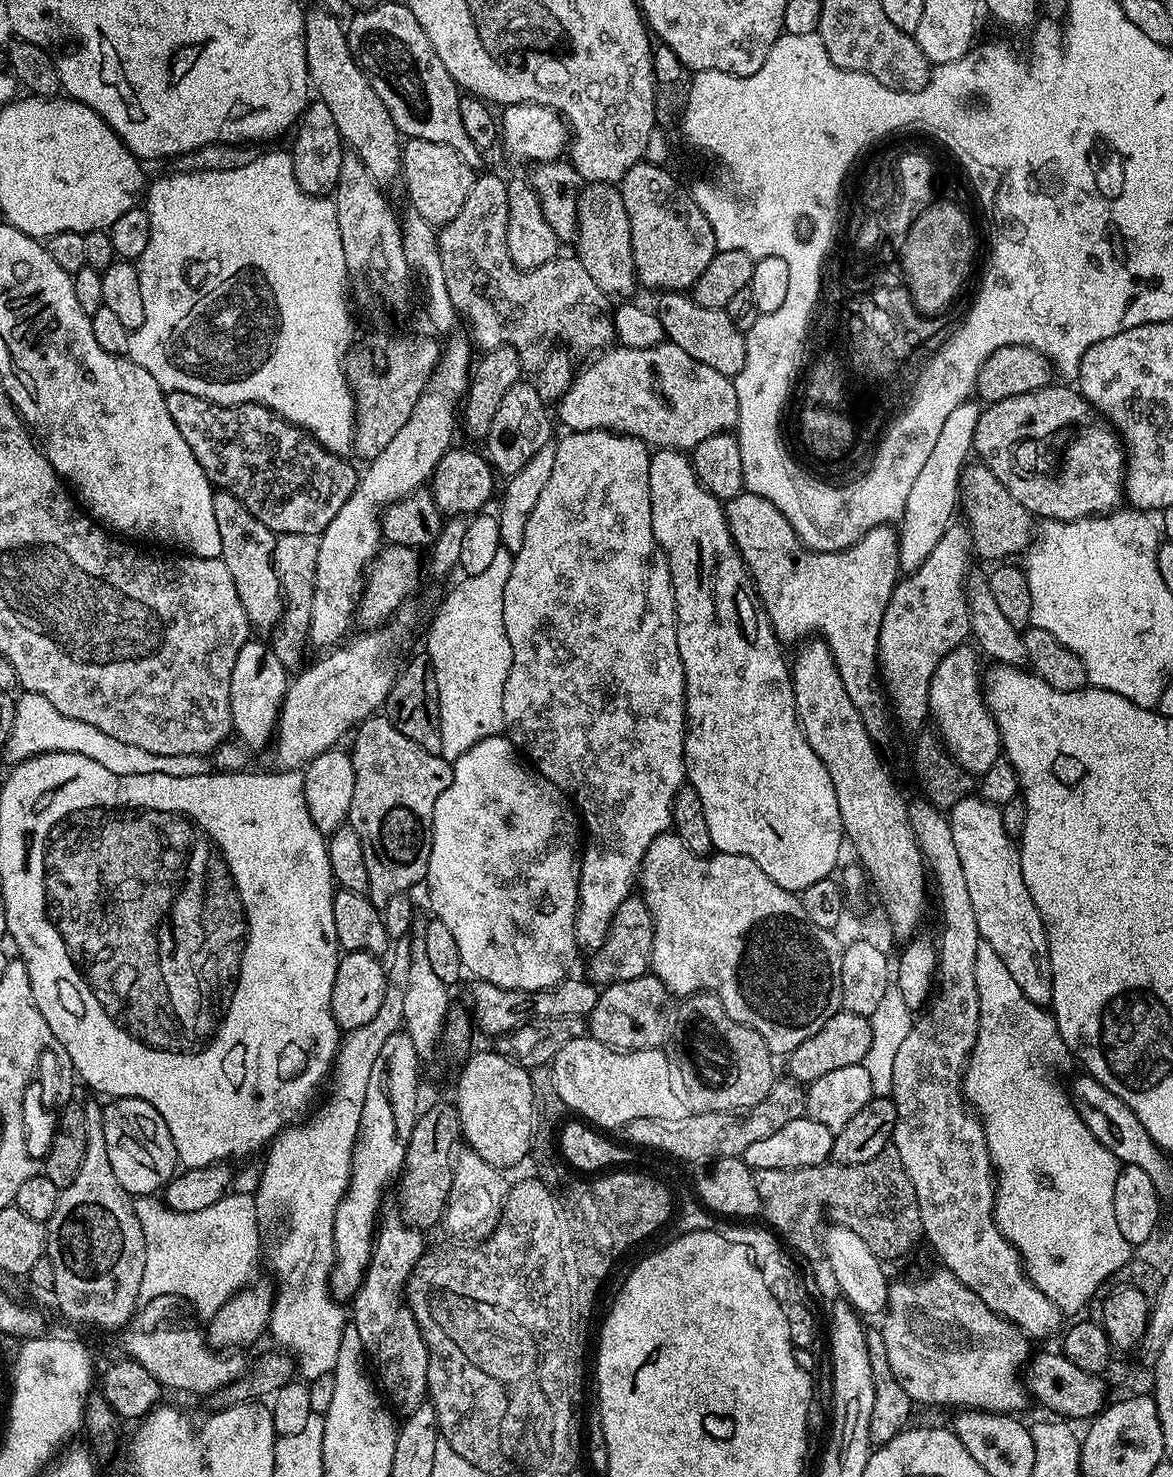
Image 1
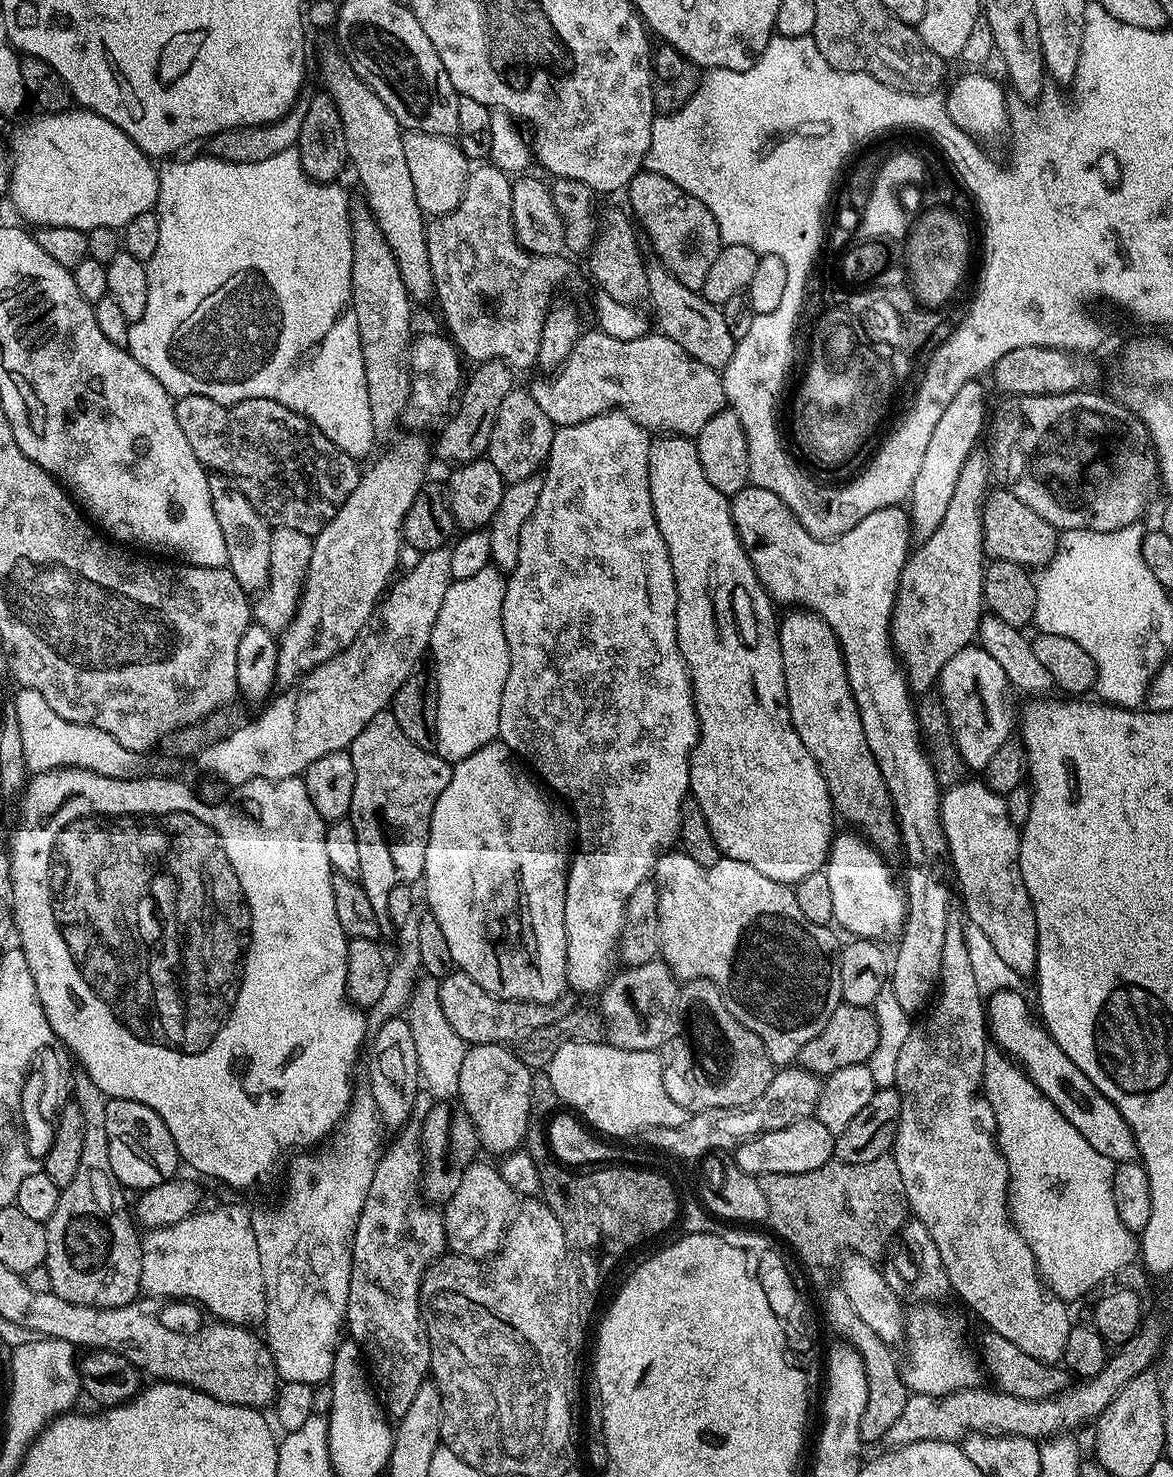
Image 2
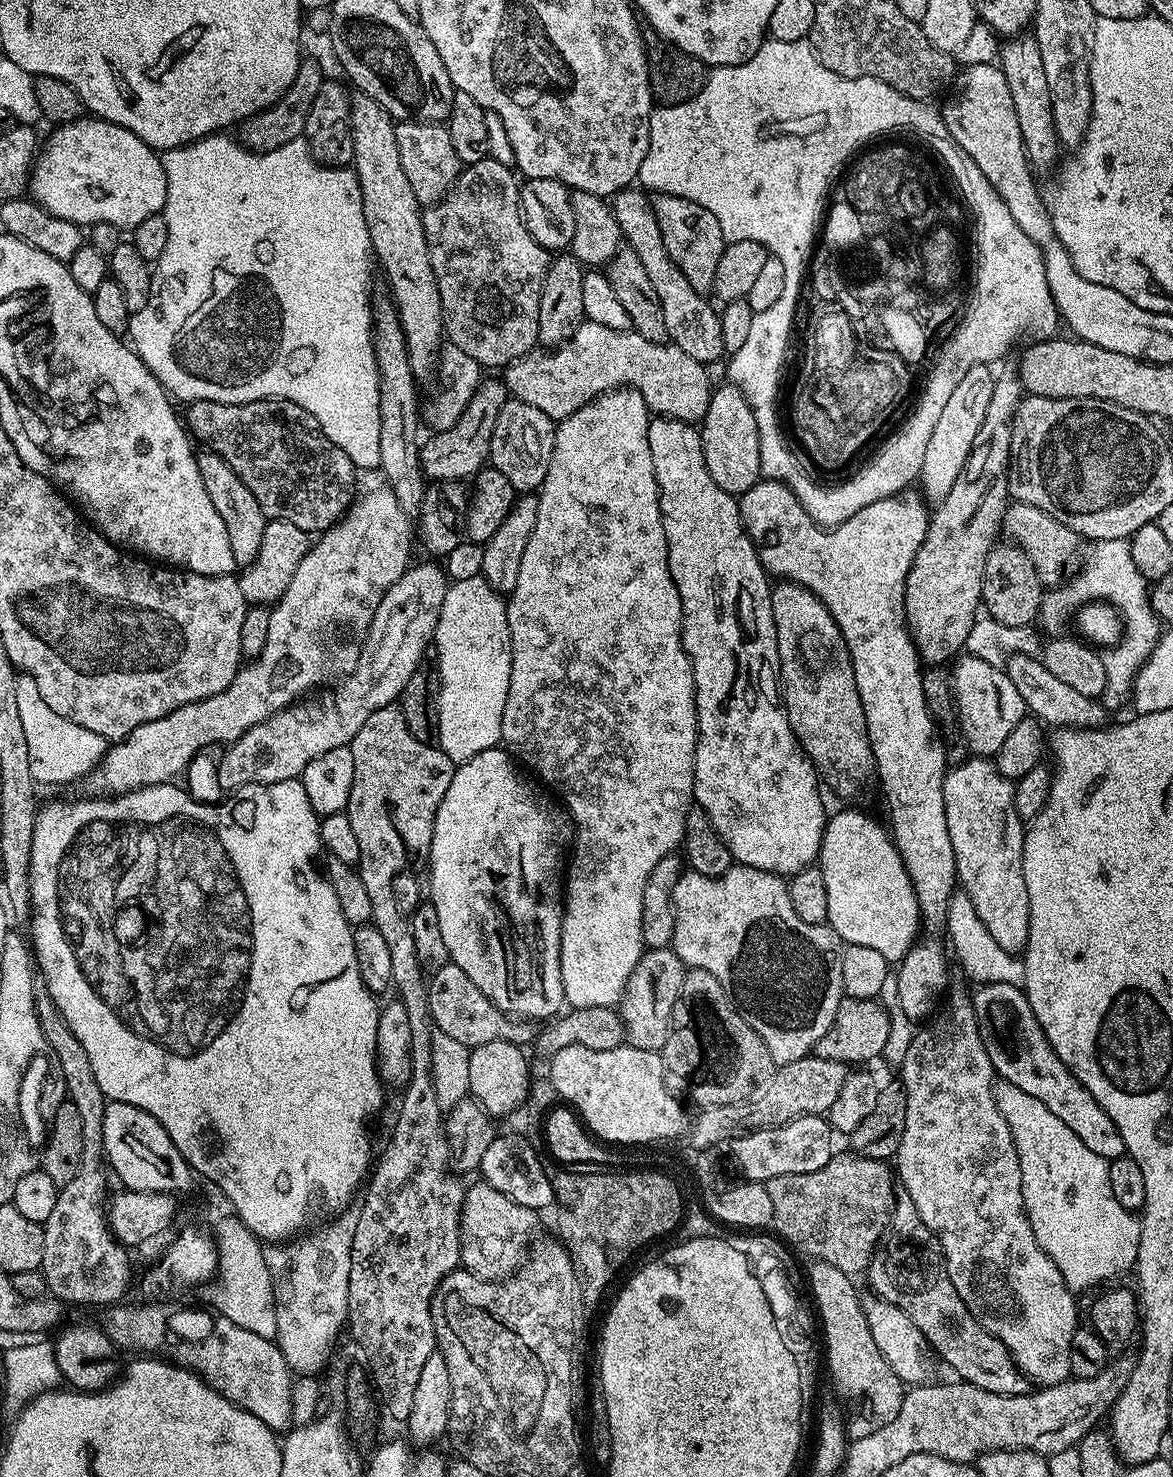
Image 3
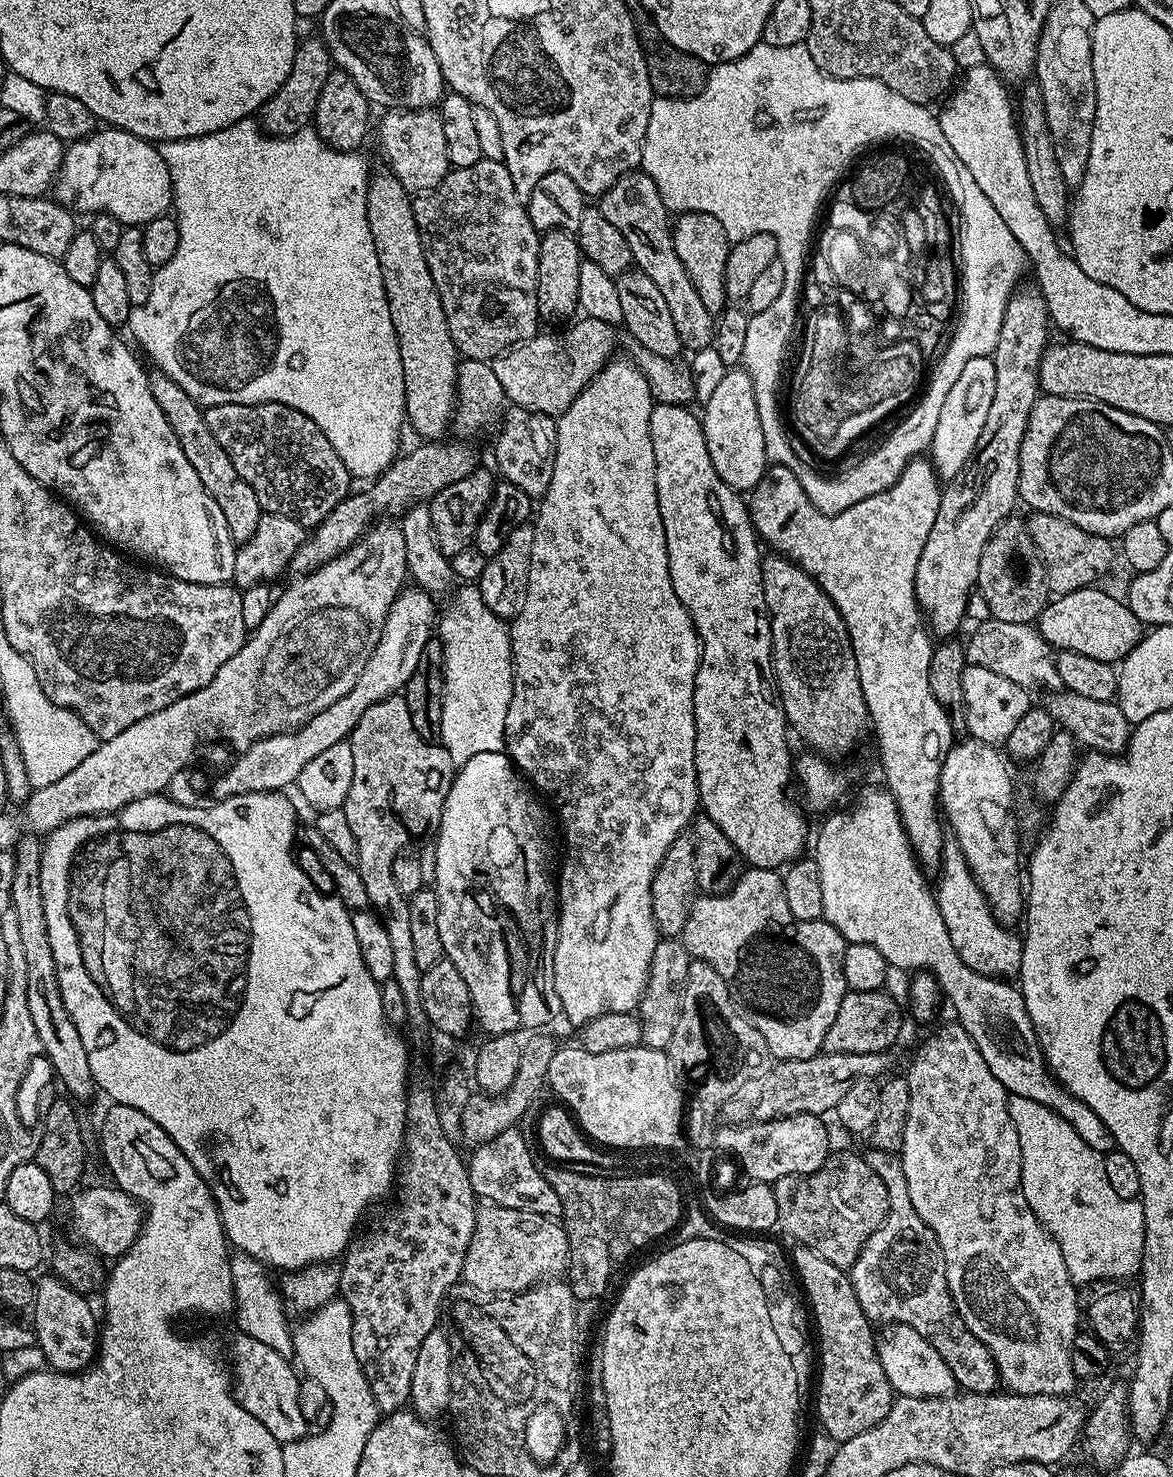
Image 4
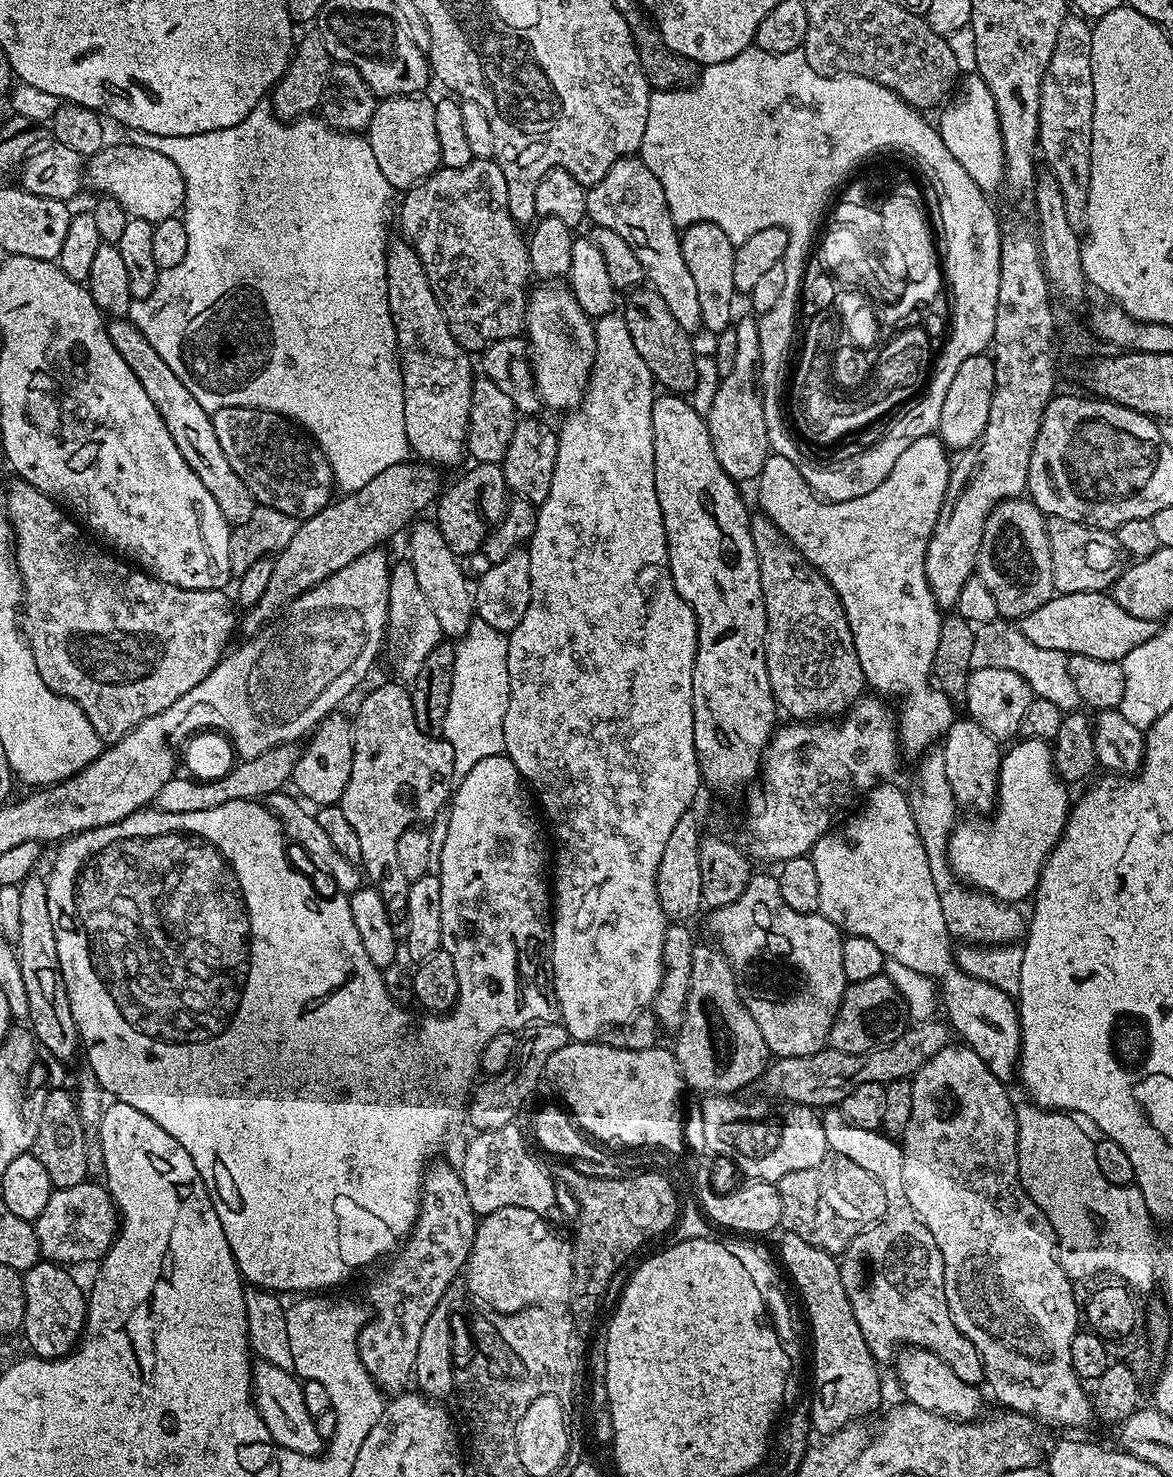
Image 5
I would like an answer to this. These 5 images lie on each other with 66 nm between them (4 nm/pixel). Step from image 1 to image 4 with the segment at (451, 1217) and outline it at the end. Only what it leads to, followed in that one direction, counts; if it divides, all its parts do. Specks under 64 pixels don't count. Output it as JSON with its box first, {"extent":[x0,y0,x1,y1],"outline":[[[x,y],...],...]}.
{"extent":[463,1204,569,1294],"outline":[[[488,1204],[481,1207],[476,1214],[474,1234],[464,1259],[463,1283],[477,1288],[484,1294],[519,1294],[547,1281],[565,1271],[569,1265],[568,1238],[563,1223],[559,1219],[551,1220],[544,1212],[533,1212],[531,1208],[510,1208],[499,1204]]]}

